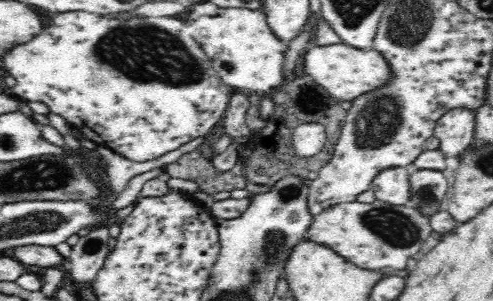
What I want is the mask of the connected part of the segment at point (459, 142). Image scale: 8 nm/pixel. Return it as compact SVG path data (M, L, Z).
M454 109L439 118L434 132L446 158L459 158L470 149L475 140L475 115L469 110Z

